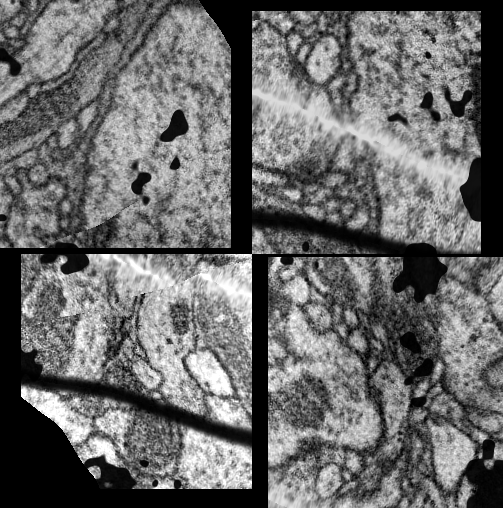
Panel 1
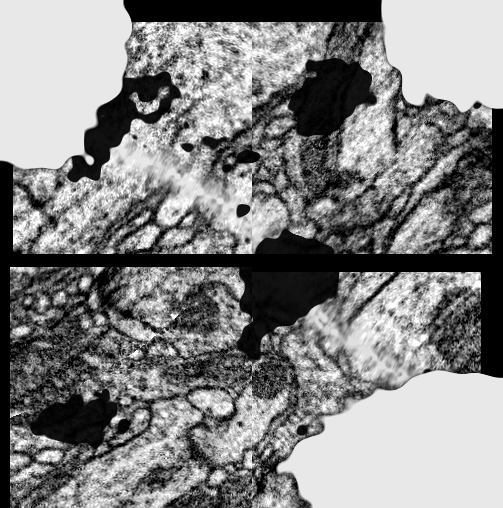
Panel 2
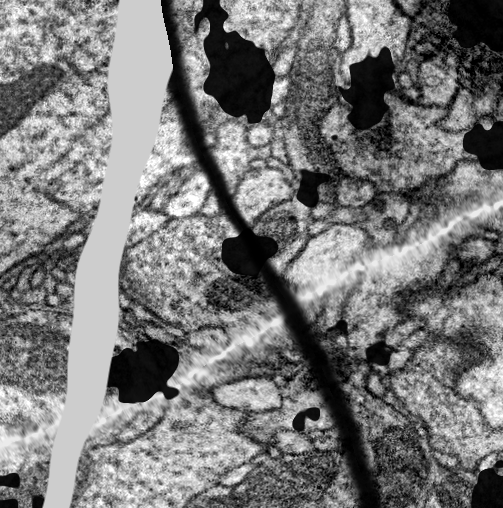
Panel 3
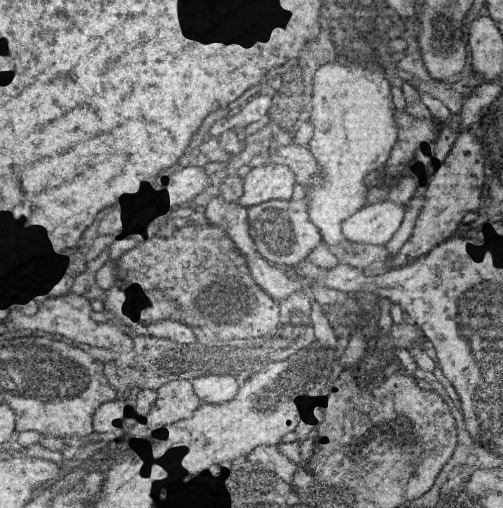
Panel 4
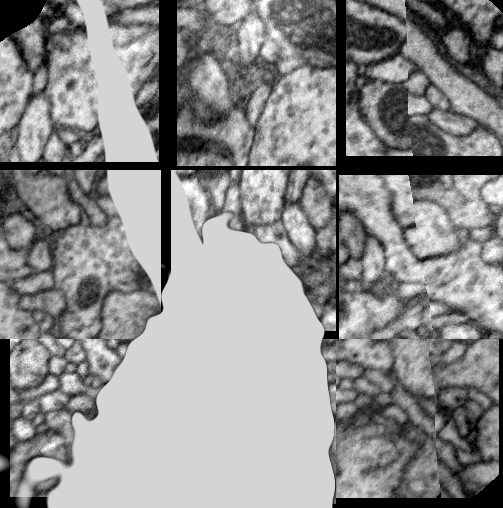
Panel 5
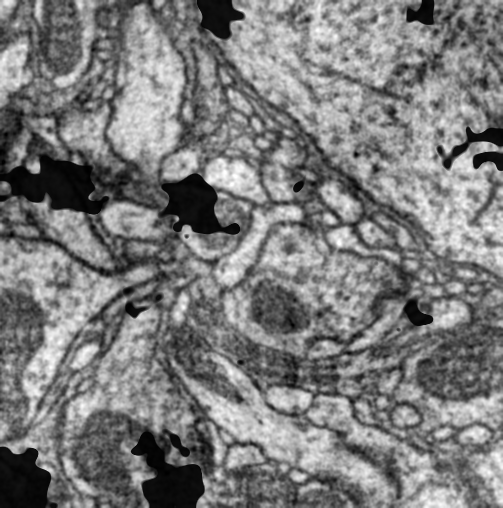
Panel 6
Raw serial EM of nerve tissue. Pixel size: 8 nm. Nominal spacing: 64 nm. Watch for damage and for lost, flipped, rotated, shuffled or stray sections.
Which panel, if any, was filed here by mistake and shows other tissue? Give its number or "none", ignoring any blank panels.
5

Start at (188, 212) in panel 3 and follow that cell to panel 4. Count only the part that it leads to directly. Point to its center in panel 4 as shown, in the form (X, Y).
(183, 187)

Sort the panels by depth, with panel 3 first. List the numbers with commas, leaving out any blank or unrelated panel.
3, 1, 2, 6, 4

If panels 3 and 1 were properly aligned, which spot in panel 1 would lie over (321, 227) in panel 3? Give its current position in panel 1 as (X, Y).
(475, 451)

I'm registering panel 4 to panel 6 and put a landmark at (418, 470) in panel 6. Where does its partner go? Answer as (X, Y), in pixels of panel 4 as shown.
(92, 473)

